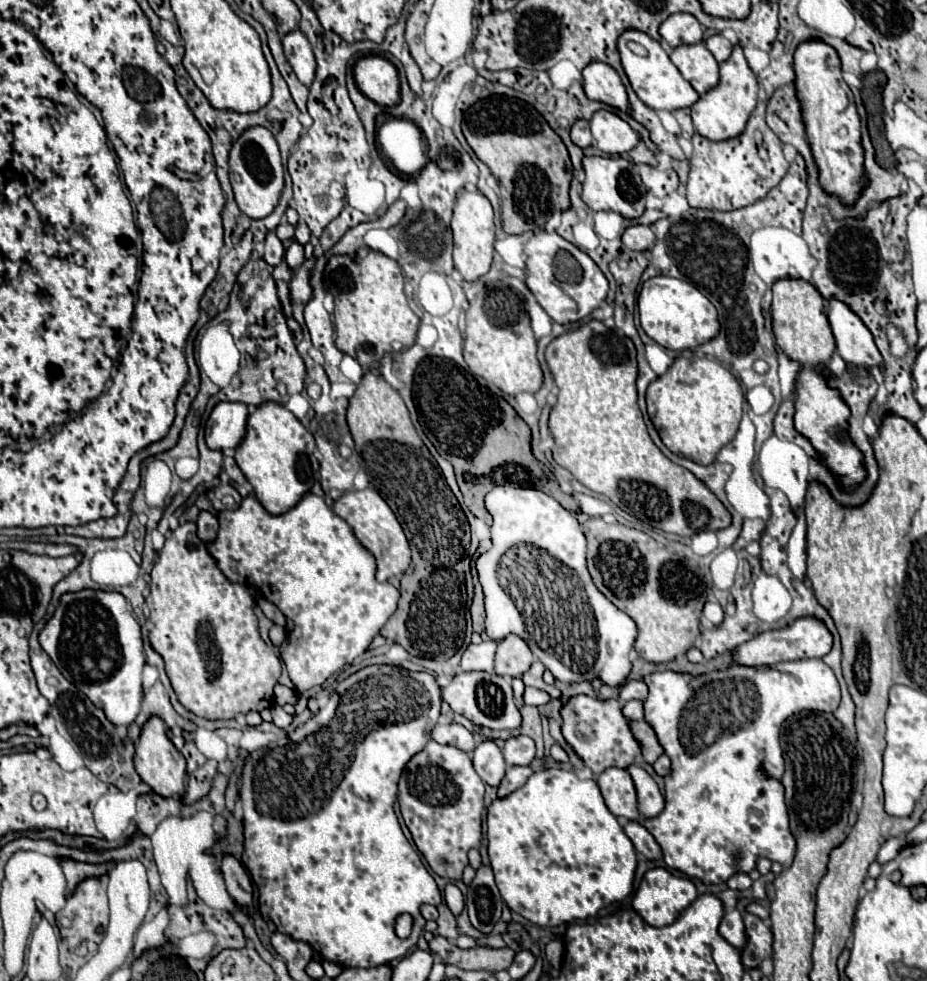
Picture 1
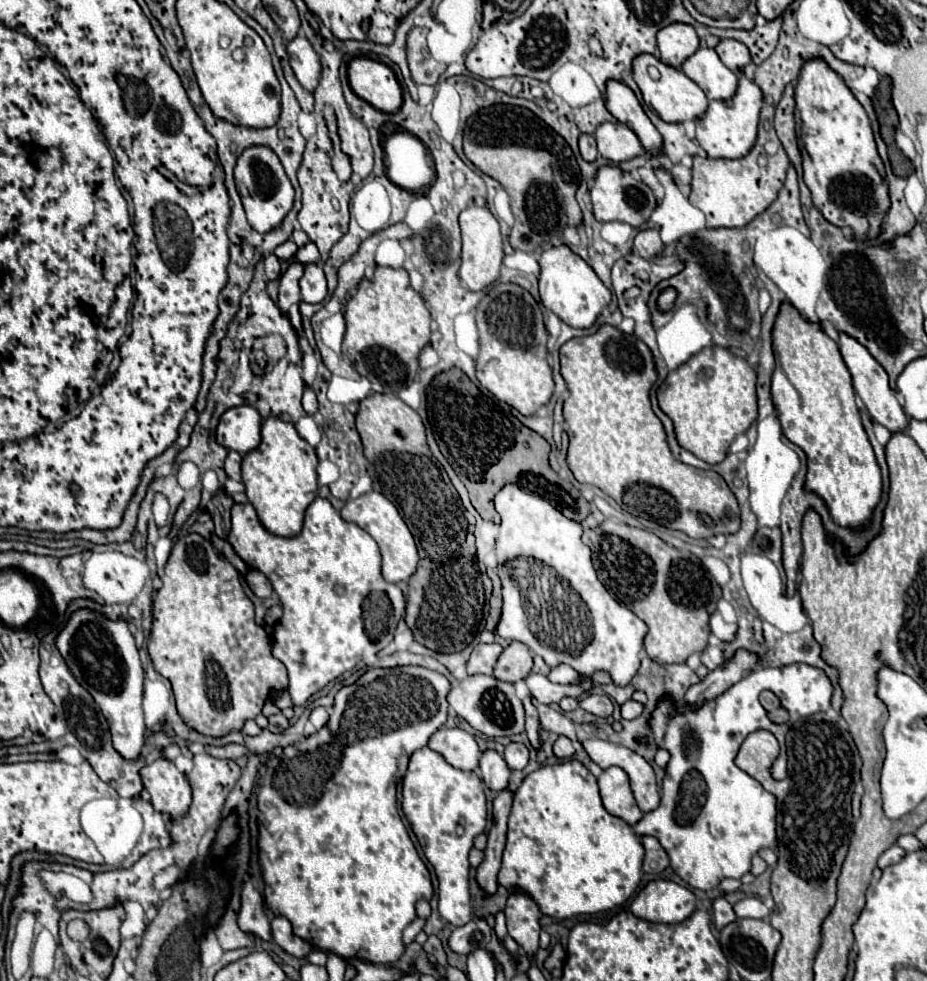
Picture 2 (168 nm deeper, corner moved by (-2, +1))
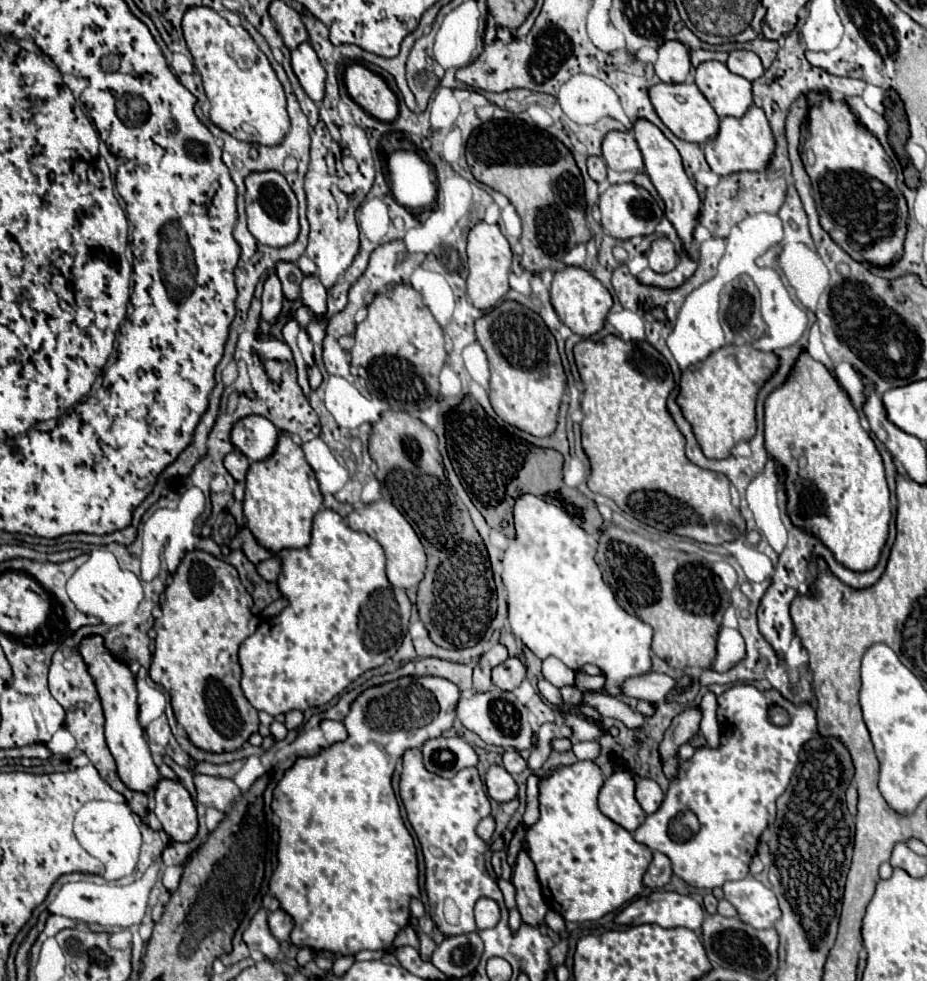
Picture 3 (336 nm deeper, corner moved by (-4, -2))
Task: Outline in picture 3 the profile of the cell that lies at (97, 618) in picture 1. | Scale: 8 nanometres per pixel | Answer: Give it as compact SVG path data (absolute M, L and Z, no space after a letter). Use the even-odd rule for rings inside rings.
M87 635L79 643L79 653L89 669L89 675L95 681L103 713L105 713L105 739L111 755L117 761L117 771L121 781L135 791L149 793L157 781L161 779L159 769L153 763L153 757L149 753L149 745L145 739L145 729L139 721L139 703L137 703L137 683L135 675L129 669L125 661L121 661L117 655L113 655L105 647L105 639L99 635Z

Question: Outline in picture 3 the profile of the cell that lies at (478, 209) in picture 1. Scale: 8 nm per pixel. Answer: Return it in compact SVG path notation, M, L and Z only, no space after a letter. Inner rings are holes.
M479 221L467 239L467 257L469 257L469 277L467 277L467 295L477 309L489 309L497 305L503 295L509 291L509 271L511 271L511 249L505 235L499 231L497 225L489 225Z

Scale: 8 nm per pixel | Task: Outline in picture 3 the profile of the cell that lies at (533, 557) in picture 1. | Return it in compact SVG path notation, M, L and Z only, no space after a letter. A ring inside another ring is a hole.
M519 493L513 507L515 539L509 541L503 563L503 583L509 595L509 623L513 635L521 639L539 659L555 655L573 671L583 665L597 665L607 675L607 691L619 695L619 683L627 677L643 675L651 669L651 637L653 629L639 617L629 615L617 601L613 591L603 583L601 571L595 563L597 539L585 533L559 507L542 497Z

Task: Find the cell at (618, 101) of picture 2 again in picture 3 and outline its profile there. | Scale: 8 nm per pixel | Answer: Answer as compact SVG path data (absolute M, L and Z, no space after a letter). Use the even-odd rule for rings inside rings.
M635 119L633 121L633 133L637 139L637 145L643 153L643 161L645 161L645 171L651 179L651 183L655 185L657 193L661 195L661 199L665 201L665 217L675 225L677 235L681 239L681 243L685 247L689 247L691 237L693 237L693 229L697 223L697 215L699 215L699 195L695 185L691 183L691 179L687 177L687 173L683 171L681 165L681 157L679 151L675 149L675 145L659 131L659 127L655 127L651 121L647 119Z

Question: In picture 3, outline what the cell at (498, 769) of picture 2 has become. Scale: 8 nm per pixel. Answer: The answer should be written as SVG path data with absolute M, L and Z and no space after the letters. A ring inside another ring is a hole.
M491 765L487 775L485 775L485 785L487 785L487 793L491 799L505 803L511 801L517 795L517 783L511 777L511 773L505 771L503 765Z

